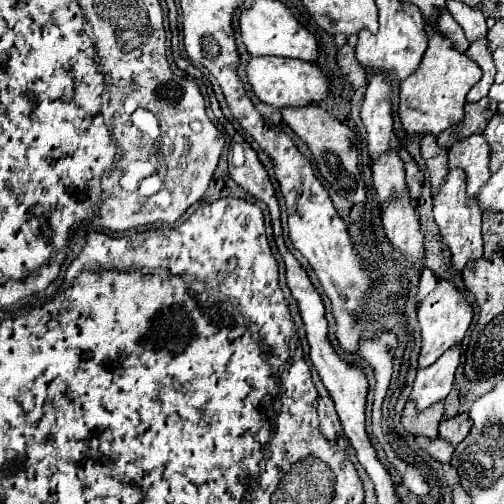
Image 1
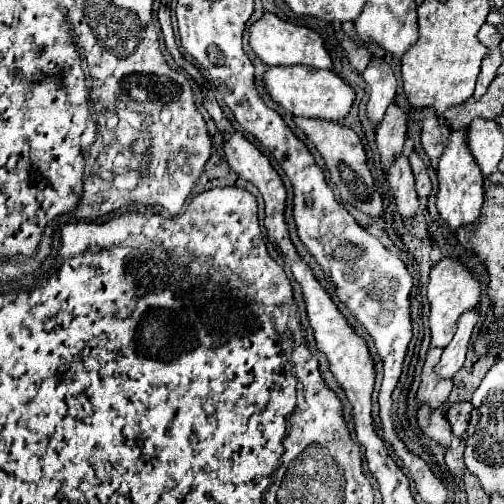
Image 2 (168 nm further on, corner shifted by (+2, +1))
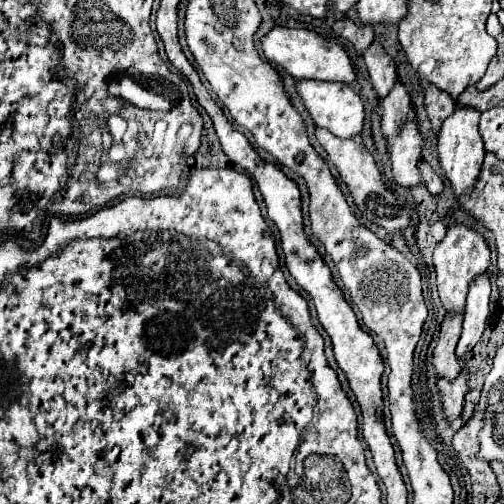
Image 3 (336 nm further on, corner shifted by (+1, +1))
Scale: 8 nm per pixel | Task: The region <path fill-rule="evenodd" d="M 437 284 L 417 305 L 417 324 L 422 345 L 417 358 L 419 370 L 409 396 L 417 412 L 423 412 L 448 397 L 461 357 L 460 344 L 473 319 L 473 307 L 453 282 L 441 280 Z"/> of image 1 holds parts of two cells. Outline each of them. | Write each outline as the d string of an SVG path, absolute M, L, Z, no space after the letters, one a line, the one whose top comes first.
M441 280L437 284L436 288L417 305L417 324L422 341L417 358L419 369L431 366L444 352L460 345L473 319L473 307L453 282Z
M456 345L444 352L431 366L418 370L409 396L409 401L415 405L417 412L423 412L448 397L460 357L461 346Z

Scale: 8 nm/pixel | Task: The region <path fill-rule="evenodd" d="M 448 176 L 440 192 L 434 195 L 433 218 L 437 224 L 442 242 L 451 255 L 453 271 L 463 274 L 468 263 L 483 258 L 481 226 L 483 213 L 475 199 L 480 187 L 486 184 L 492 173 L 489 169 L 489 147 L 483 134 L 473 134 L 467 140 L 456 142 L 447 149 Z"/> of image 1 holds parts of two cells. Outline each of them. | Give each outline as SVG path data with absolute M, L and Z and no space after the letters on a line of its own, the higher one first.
M473 134L447 149L449 171L464 171L467 198L475 197L492 173L489 169L489 147L483 134Z
M449 171L448 176L445 177L444 185L441 185L440 192L433 197L433 218L437 224L441 240L450 252L453 271L462 275L468 263L483 258L481 233L483 213L475 197L467 198L464 171Z

